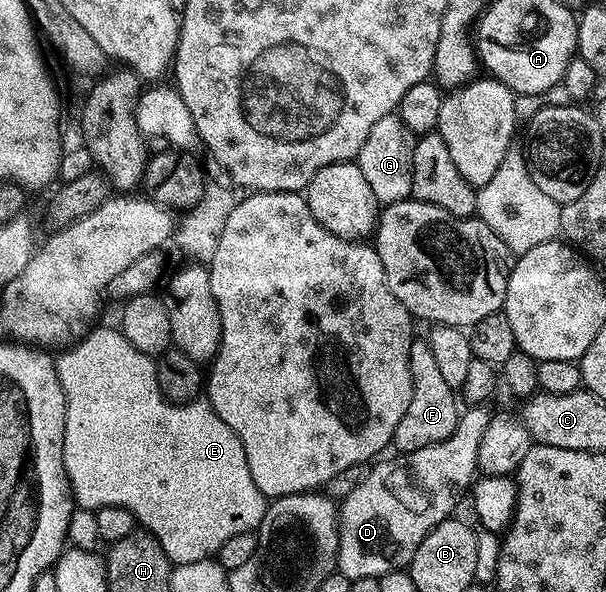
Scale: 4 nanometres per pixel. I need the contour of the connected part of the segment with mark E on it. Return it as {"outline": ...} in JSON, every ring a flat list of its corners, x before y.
{"outline":[[117,327,98,328,95,332,87,331,77,343,67,347,57,357,56,363,60,386,66,395,64,470,66,477,70,479,70,490,79,509,126,508,134,515,135,521,145,531,153,534,160,542,160,546,164,546,164,554,168,554,170,563,174,566,211,559,220,550,220,546,224,546,224,542,228,542,228,538,233,538,241,532,257,529,257,524,266,516,268,497,258,489,256,482,252,482,252,470,248,470,248,458,244,454,244,446,240,442,240,438,236,438,236,434,228,426,228,422,224,422,224,418,220,418,220,414,216,414,216,410,212,410,209,400,199,398,190,401,189,404,170,403,162,395,158,385,158,369,155,361,140,350,136,350,136,346,132,346,128,342,128,338,122,335]]}

